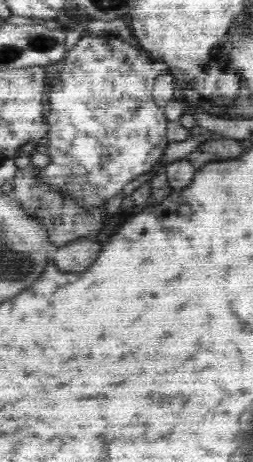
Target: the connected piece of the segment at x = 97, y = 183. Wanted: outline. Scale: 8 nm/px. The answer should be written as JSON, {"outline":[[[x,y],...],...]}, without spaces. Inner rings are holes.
{"outline":[[[85,35],[68,50],[61,61],[62,69],[49,86],[48,151],[51,162],[45,168],[38,169],[38,178],[59,194],[72,198],[81,208],[91,212],[103,208],[109,198],[117,196],[123,188],[140,177],[151,172],[158,164],[170,141],[167,138],[169,122],[163,108],[153,99],[152,90],[157,76],[170,72],[167,63],[153,62],[143,56],[137,48],[125,44],[118,36],[95,38]]]}

